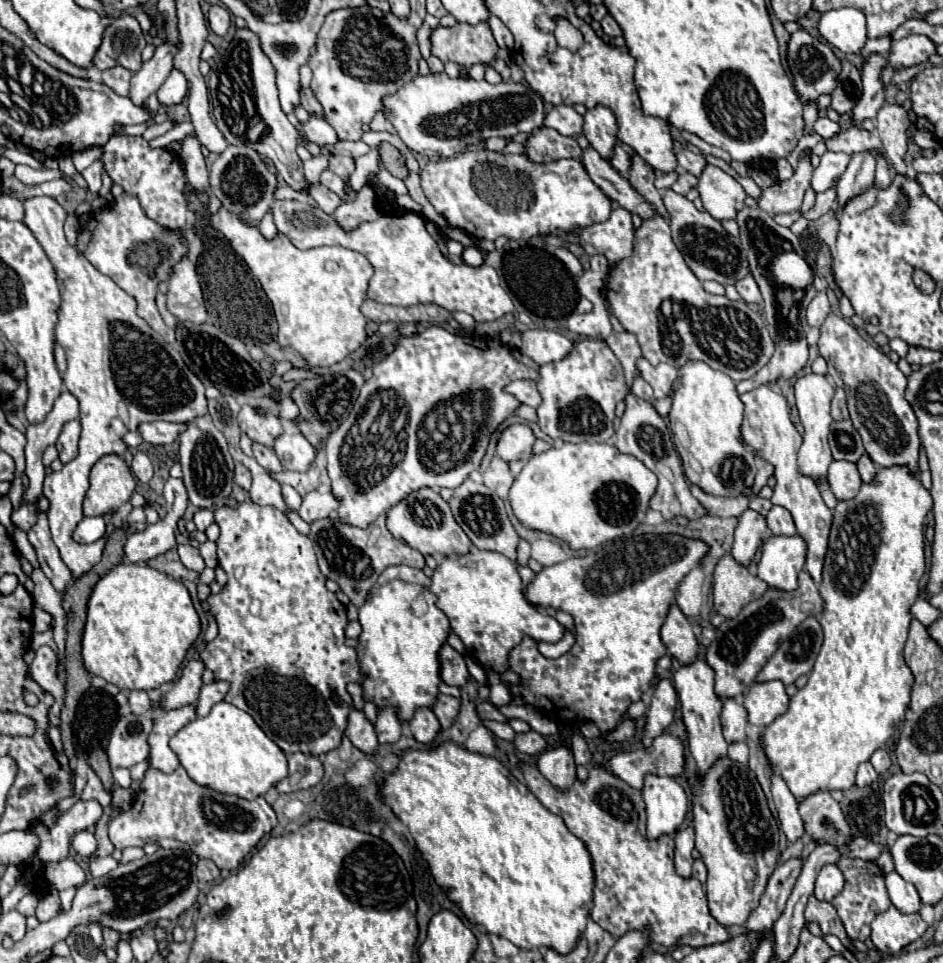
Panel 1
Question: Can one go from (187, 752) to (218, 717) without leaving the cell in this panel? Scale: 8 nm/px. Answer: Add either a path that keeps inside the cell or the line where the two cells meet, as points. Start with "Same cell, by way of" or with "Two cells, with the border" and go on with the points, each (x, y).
Same cell, by way of (184, 751)

